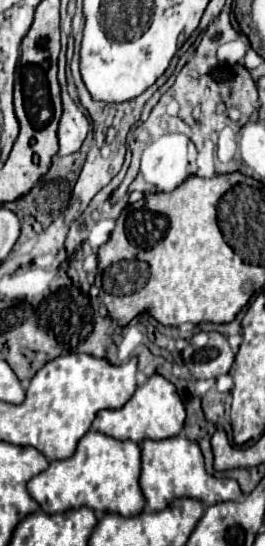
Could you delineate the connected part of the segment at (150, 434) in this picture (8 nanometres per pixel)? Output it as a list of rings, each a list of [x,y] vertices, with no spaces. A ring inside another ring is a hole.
[[[152,374],[142,386],[138,386],[130,402],[126,402],[126,406],[118,410],[100,410],[92,422],[92,430],[104,432],[118,440],[134,440],[134,442],[142,442],[146,438],[162,440],[162,438],[178,436],[184,426],[184,418],[186,418],[186,410],[180,396],[176,394],[174,384],[160,374]]]

